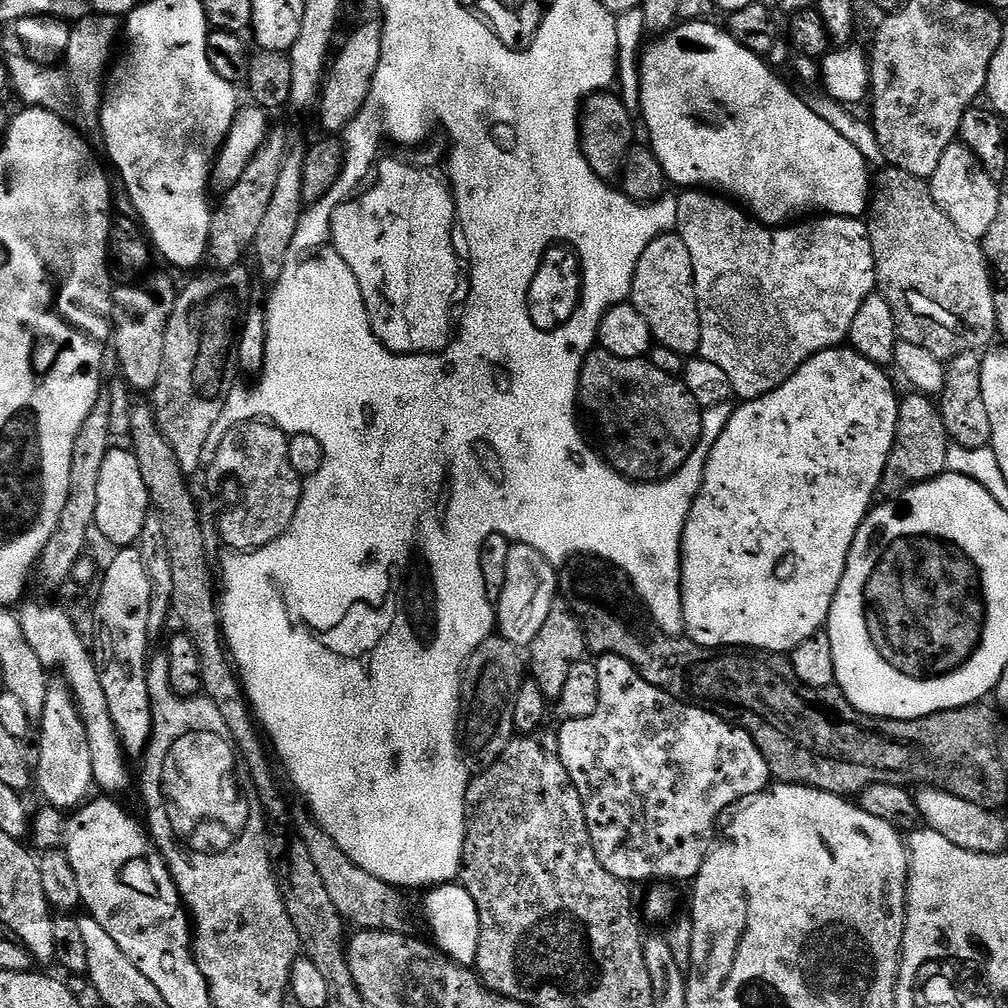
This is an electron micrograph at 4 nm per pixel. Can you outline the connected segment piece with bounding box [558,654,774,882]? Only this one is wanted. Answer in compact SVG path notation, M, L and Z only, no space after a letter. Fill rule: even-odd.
M618 654L600 656L595 661L595 666L598 670L598 686L600 687L598 710L594 710L594 714L590 714L586 718L565 719L564 725L558 728L562 766L566 766L566 774L570 774L570 778L584 803L584 813L588 819L594 854L598 854L598 862L602 862L602 866L606 866L606 870L610 870L610 874L614 874L614 878L625 882L633 882L632 880L652 880L648 882L695 881L696 875L702 870L702 862L706 862L708 853L717 843L718 828L716 832L716 823L719 822L720 815L731 804L737 803L736 805L739 805L769 787L774 780L770 766L766 762L762 750L758 750L754 738L745 728L737 728L723 720L722 717L708 712L705 708L696 708L692 704L684 704L680 700L675 700L669 692L663 692L658 686L646 682L646 678L642 678L642 674L638 674L636 667L630 662L626 662L626 658L622 658Z

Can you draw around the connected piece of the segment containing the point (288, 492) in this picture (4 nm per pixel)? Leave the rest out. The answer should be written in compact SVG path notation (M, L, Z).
M259 418L248 420L245 424L234 424L232 429L222 438L222 446L218 446L218 454L214 454L214 462L207 465L208 480L220 499L220 520L218 531L221 541L229 544L229 549L238 552L254 552L257 548L270 546L294 522L294 514L298 510L298 502L304 493L305 481L294 470L294 462L290 462L290 436L283 428Z

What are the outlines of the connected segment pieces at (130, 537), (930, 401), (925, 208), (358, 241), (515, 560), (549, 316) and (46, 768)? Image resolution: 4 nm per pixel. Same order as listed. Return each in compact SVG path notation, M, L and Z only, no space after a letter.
M127 447L108 449L106 462L102 462L102 475L98 477L97 533L101 532L117 549L133 547L139 541L152 508L152 499L142 478L142 466L138 466L136 453Z
M908 394L900 400L900 417L896 427L896 441L892 447L892 453L888 455L888 465L884 476L880 480L879 495L884 498L903 497L905 490L913 488L916 484L923 484L925 480L935 480L948 471L948 431L944 425L944 419L940 413L937 401L931 396L923 394Z
M891 166L885 167L884 170L885 172L877 180L875 177L875 192L871 197L870 207L866 212L866 223L868 232L872 236L872 253L876 259L876 279L882 289L882 295L886 297L894 310L899 339L906 342L914 342L914 346L922 346L922 350L930 350L930 354L934 354L939 360L945 362L951 362L958 354L966 354L967 352L979 353L981 350L987 349L995 341L992 339L997 339L998 329L996 327L994 276L990 271L988 258L984 254L983 247L977 241L971 240L969 236L964 236L962 230L958 230L958 226L954 226L954 222L950 222L950 218L940 209L938 202L934 202L934 194L929 181L925 177L906 174L906 170L898 170Z
M386 164L384 171L375 179L376 185L369 192L352 200L341 203L340 212L336 214L336 240L340 246L340 250L352 264L356 274L360 277L361 284L364 287L364 293L368 298L368 303L375 313L376 331L383 337L383 344L393 352L394 350L403 350L406 353L414 353L416 349L433 349L444 350L451 343L454 334L454 314L448 308L448 300L452 300L452 288L456 287L456 263L453 246L453 216L451 199L449 199L447 191L439 181L431 178L430 175L424 175L423 172L413 171L404 165Z
M512 544L506 566L506 586L502 586L500 599L494 604L499 635L519 649L527 649L534 642L534 638L538 638L538 630L542 630L557 599L557 565L530 546Z
M561 247L561 252L547 248L540 252L540 260L536 260L536 272L532 272L532 280L528 280L528 292L524 292L524 312L528 312L528 324L540 332L540 336L556 336L556 332L564 332L580 312L584 312L584 296L588 296L588 264L582 262L579 252L570 247Z
M56 678L48 685L46 694L46 706L38 716L38 732L40 728L40 757L34 760L34 784L45 796L47 803L53 808L61 810L76 810L89 799L93 791L92 763L90 762L90 742L86 742L86 726L76 709L76 703L72 697L72 691L64 683L63 679Z

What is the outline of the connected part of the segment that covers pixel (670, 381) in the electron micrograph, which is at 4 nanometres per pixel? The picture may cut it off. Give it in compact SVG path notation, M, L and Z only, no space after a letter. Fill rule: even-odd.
M593 350L588 353L584 360L584 366L580 371L580 390L578 393L579 403L596 419L596 424L600 427L600 436L604 439L604 448L602 447L602 455L605 460L611 464L615 472L620 472L628 480L637 482L655 482L658 480L667 480L680 469L690 458L690 454L698 446L700 435L702 434L702 418L703 411L698 402L694 402L694 398L690 394L690 390L684 384L683 379L666 374L662 370L658 370L658 366L652 364L651 359L641 358L618 358L618 354L610 354L603 350Z

